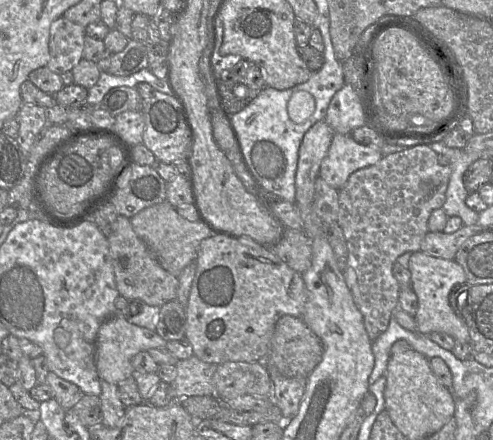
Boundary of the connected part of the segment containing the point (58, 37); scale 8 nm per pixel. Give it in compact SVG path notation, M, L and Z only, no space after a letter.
M61 16L50 24L49 33L50 59L46 67L58 75L72 71L83 58L85 27Z

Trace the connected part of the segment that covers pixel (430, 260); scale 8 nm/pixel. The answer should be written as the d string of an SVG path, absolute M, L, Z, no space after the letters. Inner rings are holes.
M417 251L411 254L408 269L411 274L411 287L418 298L418 309L414 316L417 333L429 335L432 332L443 332L453 337L455 341L470 343L465 320L454 312L449 303L453 287L466 283L463 268L454 260L436 258Z

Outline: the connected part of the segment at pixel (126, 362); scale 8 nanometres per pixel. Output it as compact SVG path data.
M112 316L102 323L96 338L96 368L100 379L118 385L134 376L133 357L152 348L166 348L167 341L156 331L130 323L126 316Z

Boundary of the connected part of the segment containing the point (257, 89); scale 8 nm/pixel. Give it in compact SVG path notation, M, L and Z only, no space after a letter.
M243 59L234 67L225 69L218 83L218 103L229 119L266 87L261 69L255 63Z

